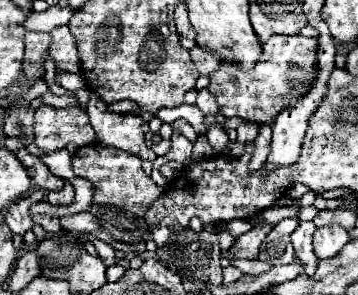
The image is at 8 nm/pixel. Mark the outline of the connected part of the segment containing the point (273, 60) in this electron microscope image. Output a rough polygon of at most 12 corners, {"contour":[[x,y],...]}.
{"contour":[[275,35],[253,71],[221,63],[225,117],[271,125],[315,79],[313,37]]}

